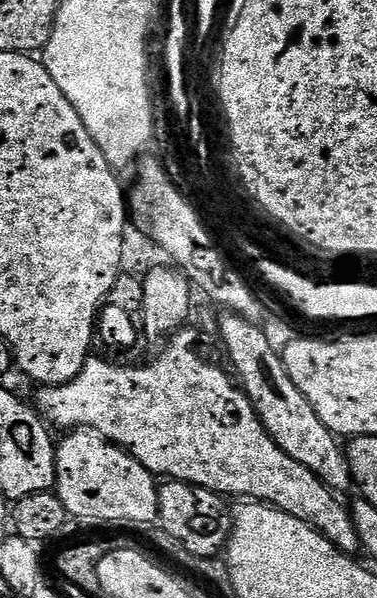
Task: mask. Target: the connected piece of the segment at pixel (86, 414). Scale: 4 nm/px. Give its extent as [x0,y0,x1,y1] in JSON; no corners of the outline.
[37,328,360,556]

